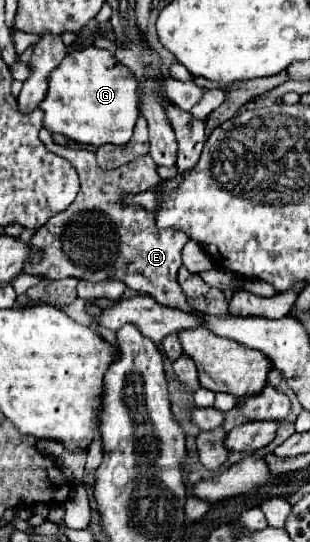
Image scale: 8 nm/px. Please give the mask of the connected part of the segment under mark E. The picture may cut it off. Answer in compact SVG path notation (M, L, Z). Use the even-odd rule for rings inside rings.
M39 131L43 145L67 159L79 173L81 189L75 201L59 215L51 217L33 237L31 245L45 251L41 263L27 265L27 273L43 275L45 279L65 279L77 277L85 281L105 281L119 279L137 293L153 297L157 303L167 307L177 307L191 311L185 295L177 283L177 271L181 267L181 249L189 241L187 235L173 229L159 229L155 219L143 207L123 207L121 195L125 191L139 193L145 189L159 187L161 177L157 175L157 165L149 155L133 159L131 163L117 169L101 169L95 161L95 153L87 149L67 149L53 141L51 133Z

